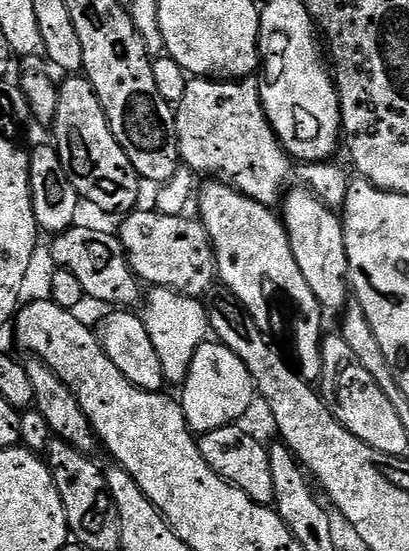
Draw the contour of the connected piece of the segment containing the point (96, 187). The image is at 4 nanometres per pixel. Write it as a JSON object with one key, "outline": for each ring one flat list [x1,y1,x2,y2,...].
{"outline":[[70,76,65,81,58,87,58,107,52,123,53,141,60,160,79,199,92,201,105,212,125,215,137,207,142,179,138,177,136,168,132,168,132,160,128,160,116,136,112,136,108,116,90,81,84,76]]}

